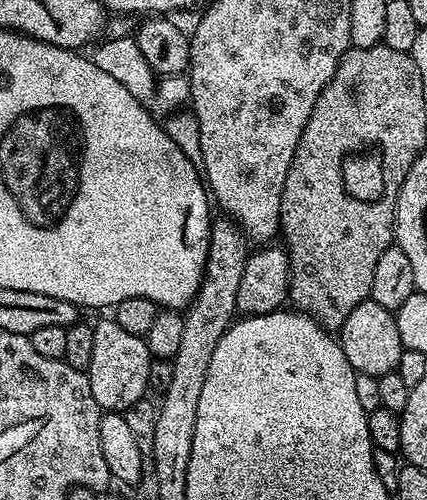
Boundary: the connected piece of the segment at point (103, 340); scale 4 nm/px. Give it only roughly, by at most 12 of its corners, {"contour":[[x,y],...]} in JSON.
{"contour":[[114,319],[94,322],[85,370],[100,410],[145,397],[153,358]]}

